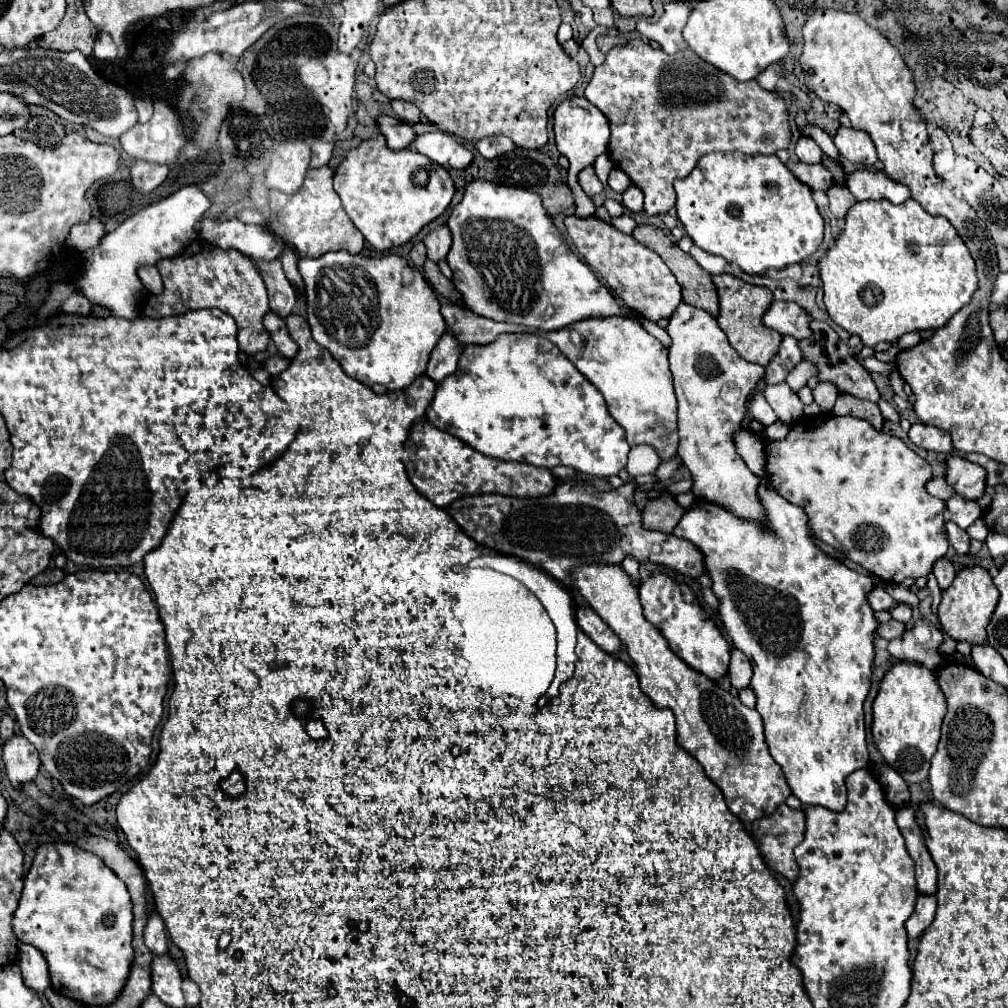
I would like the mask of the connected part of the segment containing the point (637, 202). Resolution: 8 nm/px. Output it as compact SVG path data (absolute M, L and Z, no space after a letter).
M629 186L623 192L623 206L631 212L641 212L643 210L643 192L637 186Z

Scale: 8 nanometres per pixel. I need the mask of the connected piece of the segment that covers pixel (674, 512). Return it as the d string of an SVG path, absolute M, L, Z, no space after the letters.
M663 492L657 498L651 498L643 510L643 526L647 530L659 530L659 532L673 532L681 516L685 514L685 508L677 504L675 496L669 492Z

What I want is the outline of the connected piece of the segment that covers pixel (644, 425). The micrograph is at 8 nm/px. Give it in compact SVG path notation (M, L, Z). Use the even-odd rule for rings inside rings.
M623 316L583 320L557 332L545 332L545 336L561 348L591 384L597 386L607 402L609 414L621 428L625 428L631 446L651 444L663 460L677 454L677 398L667 348L657 338L653 338L639 322ZM569 332L579 332L583 348L577 348L571 342Z

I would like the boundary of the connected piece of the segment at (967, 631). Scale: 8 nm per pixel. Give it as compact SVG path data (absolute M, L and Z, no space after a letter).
M967 566L963 568L953 584L943 592L943 598L941 598L941 604L939 604L939 610L937 610L937 616L939 616L939 624L941 624L941 630L945 634L949 634L953 640L961 642L969 642L969 644L985 644L987 640L987 624L991 620L991 614L997 606L997 600L999 600L999 590L995 588L989 572L981 566Z

